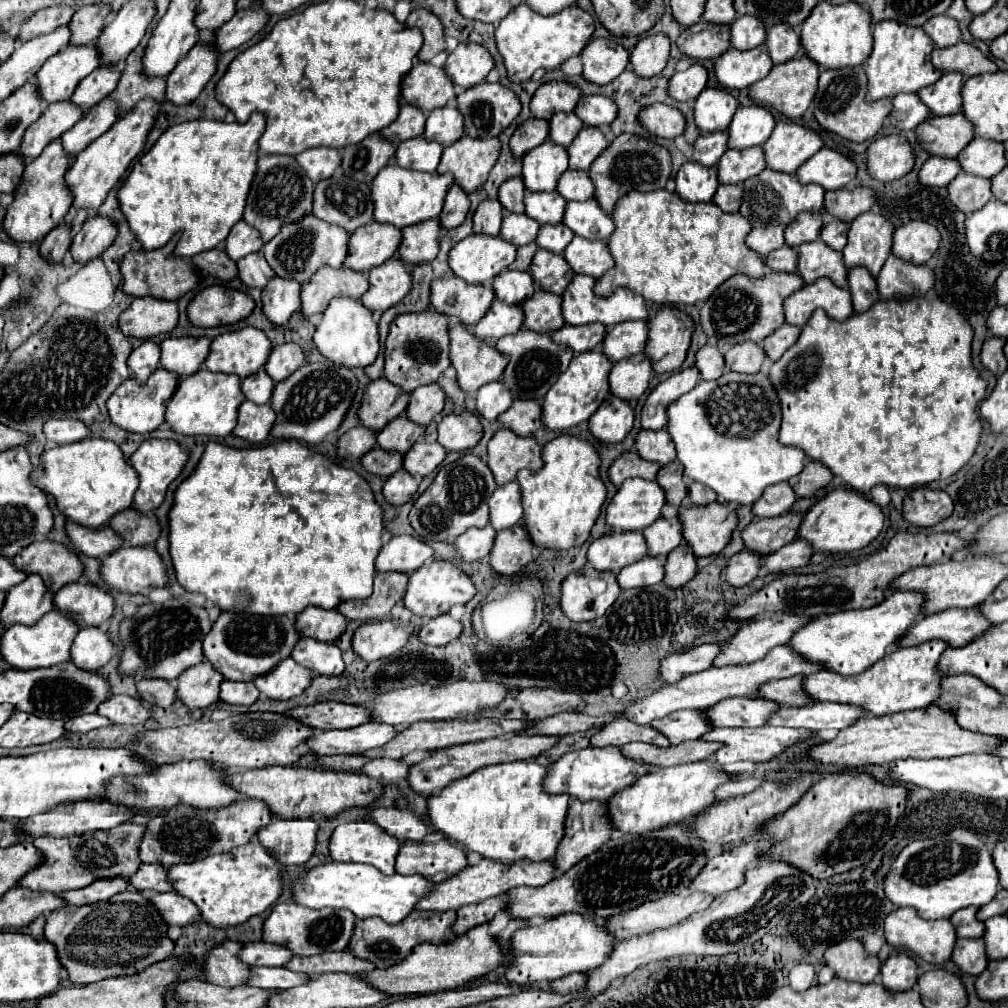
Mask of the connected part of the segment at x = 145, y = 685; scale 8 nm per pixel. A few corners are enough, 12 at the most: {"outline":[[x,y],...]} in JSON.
{"outline":[[140,679],[138,697],[146,705],[170,707],[176,687],[164,679]]}

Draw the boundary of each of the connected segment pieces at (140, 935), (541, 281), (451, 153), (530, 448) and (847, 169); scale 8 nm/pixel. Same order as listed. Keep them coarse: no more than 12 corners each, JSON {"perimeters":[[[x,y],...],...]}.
{"perimeters":[[[124,891],[50,913],[44,937],[76,985],[174,951],[154,903]],[[536,251],[528,271],[542,291],[562,295],[574,277],[562,255]],[[464,135],[436,171],[472,193],[488,179],[498,139]],[[500,429],[488,441],[486,463],[498,485],[520,469],[542,467],[534,437]],[[824,147],[798,167],[804,185],[836,191],[856,177],[848,157]]]}

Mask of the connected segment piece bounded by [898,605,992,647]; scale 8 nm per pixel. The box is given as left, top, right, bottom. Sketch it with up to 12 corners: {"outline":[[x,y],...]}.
{"outline":[[980,605],[916,621],[898,645],[946,639],[964,647],[992,623]]}

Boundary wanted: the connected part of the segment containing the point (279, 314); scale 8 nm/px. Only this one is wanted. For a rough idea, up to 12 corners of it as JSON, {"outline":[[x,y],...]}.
{"outline":[[274,277],[262,311],[284,325],[300,309],[300,283]]}

